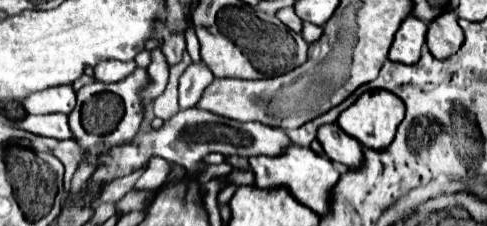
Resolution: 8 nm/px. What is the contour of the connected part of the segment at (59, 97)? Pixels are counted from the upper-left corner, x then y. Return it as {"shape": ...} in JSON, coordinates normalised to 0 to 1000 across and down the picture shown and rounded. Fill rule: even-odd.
{"shape":[[[111,381],[86,407],[70,407],[45,442],[53,504],[144,504],[156,469],[156,407],[148,381]]]}

